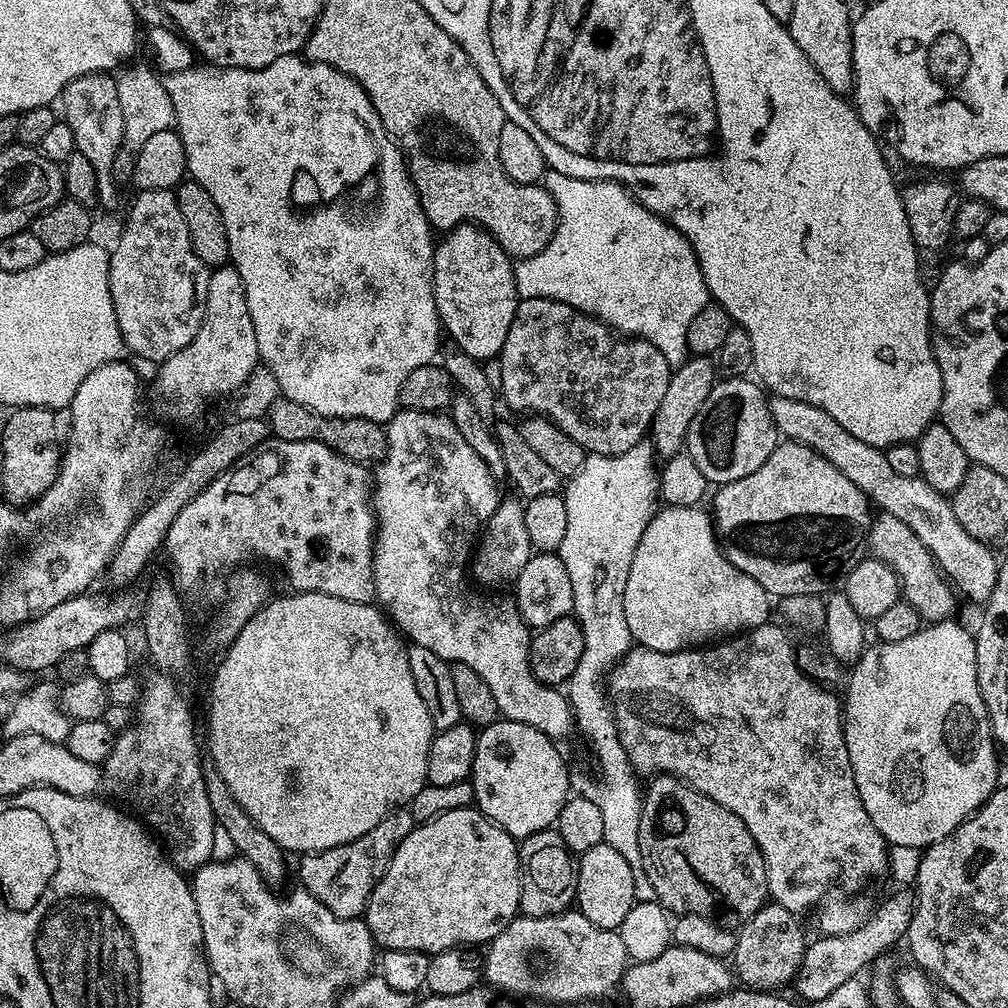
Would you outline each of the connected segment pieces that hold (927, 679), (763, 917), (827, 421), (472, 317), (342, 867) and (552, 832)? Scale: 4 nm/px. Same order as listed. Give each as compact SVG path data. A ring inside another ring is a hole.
M952 618L938 620L920 627L917 632L910 634L910 638L902 638L902 642L873 643L865 647L859 660L850 668L852 677L848 680L848 697L845 695L842 700L846 750L850 754L850 766L854 770L854 782L858 786L862 806L866 806L870 822L878 826L878 834L882 834L882 838L888 841L889 845L914 846L923 850L934 842L942 842L942 838L946 838L958 826L962 826L962 822L969 820L992 797L998 787L996 781L1000 776L1000 760L996 757L998 745L996 739L992 737L986 702L982 702L978 686L976 638L971 631L967 632L962 625L955 624L956 622Z
M769 902L761 906L758 914L743 921L736 938L734 972L745 989L775 993L783 984L795 981L806 947L804 932L796 920L799 920L797 913Z
M772 396L768 409L776 424L777 433L784 440L796 440L822 454L822 458L838 466L838 470L842 470L842 474L846 474L846 478L850 478L850 482L854 482L858 490L868 495L869 501L880 512L889 512L894 514L894 518L898 518L898 522L906 522L918 542L922 542L922 546L930 550L945 580L963 599L965 596L977 606L988 601L998 578L998 556L991 552L993 549L989 545L975 540L973 536L966 534L966 530L962 530L962 522L954 518L952 501L945 493L934 490L920 476L896 473L890 462L886 462L881 449L862 442L862 438L854 438L850 430L842 430L842 426L838 426L838 422L834 422L834 418L830 418L830 414L826 414L826 410L818 406L810 406L794 398Z
M460 224L457 228L452 228L450 231L443 233L444 240L435 245L436 253L434 254L434 302L436 309L440 315L440 322L445 333L452 335L451 343L463 350L466 354L470 354L470 358L481 362L495 361L499 357L502 346L506 342L506 334L510 334L510 322L514 322L514 310L518 303L516 295L516 270L514 267L513 257L502 250L502 246L487 230L481 228L479 224Z
M407 807L398 808L395 812L386 814L374 830L366 830L362 838L354 838L354 842L346 842L337 848L325 852L309 852L301 855L300 880L303 891L308 892L326 910L337 915L340 919L360 918L364 915L364 908L368 904L374 886L386 874L390 862L394 858L394 850L417 826L417 820Z
M555 827L523 837L520 850L520 912L526 916L557 916L573 907L576 899L577 857L562 842Z

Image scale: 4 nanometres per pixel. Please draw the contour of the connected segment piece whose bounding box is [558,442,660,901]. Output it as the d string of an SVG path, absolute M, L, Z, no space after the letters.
M648 442L615 454L585 455L582 466L567 477L562 488L566 502L566 534L558 553L566 566L566 574L570 574L570 586L574 586L572 612L584 635L582 658L578 658L578 666L568 679L566 695L572 703L575 727L592 739L592 756L600 771L600 780L573 775L570 788L575 795L590 798L590 802L602 810L604 843L630 862L637 901L656 900L654 886L650 886L650 878L646 878L646 870L642 870L642 850L638 850L642 792L639 787L636 789L637 773L633 772L618 736L616 719L606 695L606 674L634 644L630 626L626 626L624 591L636 543L658 511L658 464L652 458L654 449Z

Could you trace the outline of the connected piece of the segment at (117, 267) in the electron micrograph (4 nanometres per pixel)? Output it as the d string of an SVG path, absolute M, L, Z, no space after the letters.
M171 188L140 190L135 194L136 201L120 232L120 244L111 245L108 254L110 298L114 302L114 314L118 318L118 330L124 339L125 349L144 360L163 362L194 342L206 310L206 286L210 269L202 262L202 258L198 258L198 254L194 254L190 230L186 230L186 218L182 218L175 191Z

